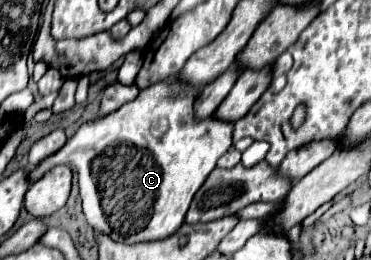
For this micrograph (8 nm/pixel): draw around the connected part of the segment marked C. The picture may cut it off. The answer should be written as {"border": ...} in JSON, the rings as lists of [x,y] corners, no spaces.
{"border":[[[179,74],[169,76],[165,82],[157,82],[141,90],[139,96],[133,102],[121,106],[121,110],[83,124],[57,154],[35,166],[29,178],[35,182],[57,164],[75,166],[79,170],[83,214],[91,228],[101,230],[103,234],[109,234],[109,238],[115,238],[115,242],[125,244],[167,238],[181,228],[195,192],[211,174],[217,160],[233,144],[233,124],[221,122],[213,116],[209,120],[205,118],[201,122],[195,122],[193,104],[199,96],[201,90],[183,82]]]}

